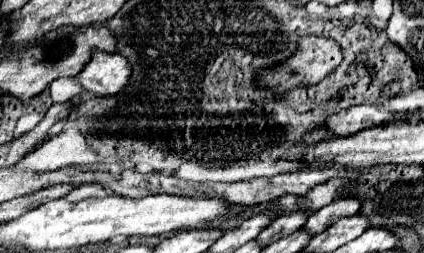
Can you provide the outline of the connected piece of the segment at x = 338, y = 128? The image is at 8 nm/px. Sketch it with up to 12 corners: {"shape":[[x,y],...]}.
{"shape":[[353,106],[327,120],[325,130],[349,136],[395,122],[381,106]]}

